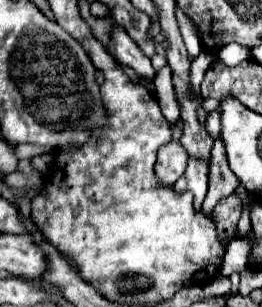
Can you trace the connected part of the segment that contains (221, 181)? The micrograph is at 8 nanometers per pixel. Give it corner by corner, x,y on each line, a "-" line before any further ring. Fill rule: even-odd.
216,137
214,147
210,151
210,185
202,209
206,209
206,213
212,213
216,201
220,201
220,197
228,197
228,193
234,193
238,185
238,177
228,167
224,143
220,137

